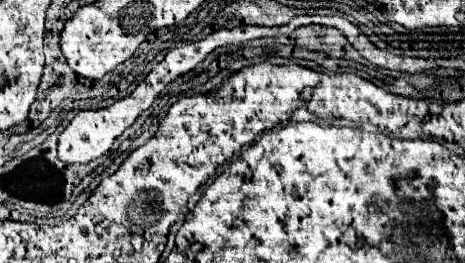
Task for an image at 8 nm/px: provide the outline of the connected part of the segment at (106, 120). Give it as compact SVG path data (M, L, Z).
M131 93L119 101L115 101L113 105L99 109L99 111L81 111L67 127L65 131L59 135L59 157L61 161L67 163L89 163L97 157L101 157L105 151L109 151L109 147L113 145L113 141L127 129L133 125L133 121L153 105L153 101L159 97L159 93Z

